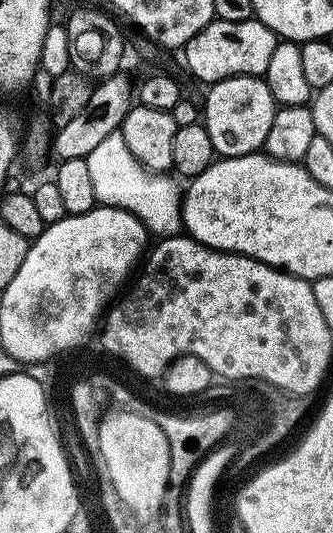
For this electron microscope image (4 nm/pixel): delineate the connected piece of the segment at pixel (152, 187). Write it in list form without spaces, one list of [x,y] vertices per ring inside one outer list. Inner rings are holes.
[[[121,132],[108,135],[108,139],[102,140],[95,149],[85,157],[88,163],[88,171],[92,178],[92,188],[96,190],[98,205],[111,205],[114,209],[128,211],[151,234],[158,233],[159,238],[172,237],[181,234],[184,229],[182,221],[182,201],[184,198],[183,190],[178,189],[178,185],[166,171],[155,171],[142,165],[132,151],[128,151],[128,143],[124,143]]]

